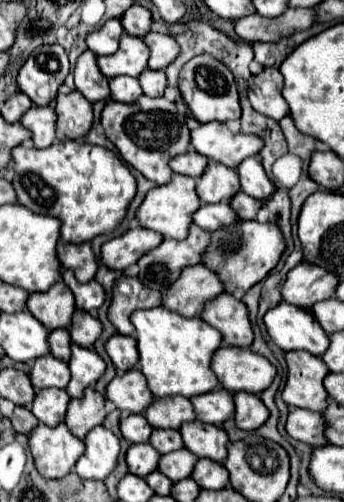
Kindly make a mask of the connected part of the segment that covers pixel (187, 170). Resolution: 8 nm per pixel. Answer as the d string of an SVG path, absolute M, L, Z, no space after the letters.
M186 152L182 156L176 156L170 160L170 168L176 174L188 174L190 178L202 176L202 172L208 166L208 158L200 156L198 152Z

